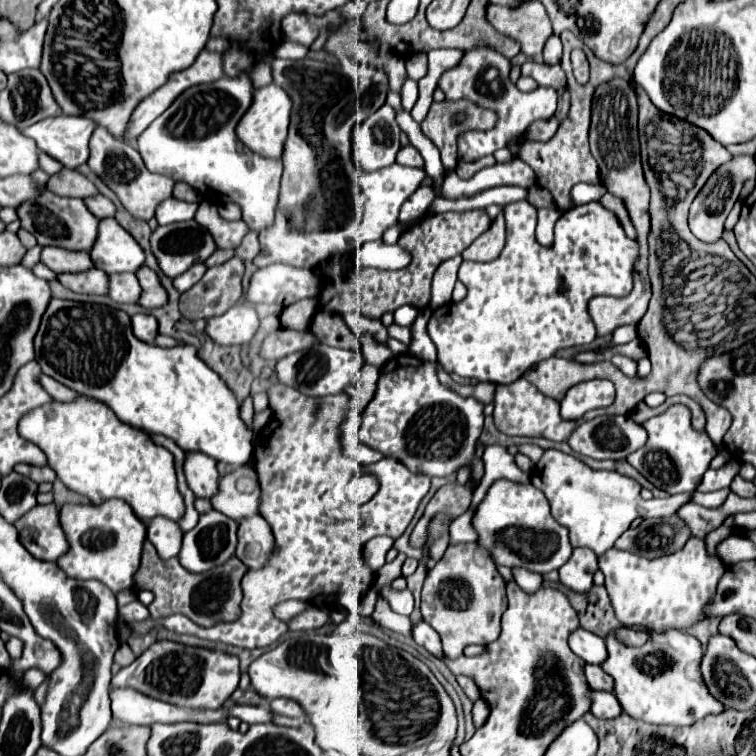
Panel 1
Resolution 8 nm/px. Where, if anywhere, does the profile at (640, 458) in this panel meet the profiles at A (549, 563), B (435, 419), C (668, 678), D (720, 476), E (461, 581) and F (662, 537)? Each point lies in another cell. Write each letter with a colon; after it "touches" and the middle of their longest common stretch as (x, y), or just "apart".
A: apart
B: apart
C: apart
D: touches (701, 479)
E: apart
F: apart

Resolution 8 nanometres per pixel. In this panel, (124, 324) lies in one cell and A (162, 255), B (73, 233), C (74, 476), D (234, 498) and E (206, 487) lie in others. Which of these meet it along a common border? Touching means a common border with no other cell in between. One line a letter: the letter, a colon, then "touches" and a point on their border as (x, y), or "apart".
A: apart
B: apart
C: touches (114, 413)
D: touches (242, 465)
E: touches (203, 454)

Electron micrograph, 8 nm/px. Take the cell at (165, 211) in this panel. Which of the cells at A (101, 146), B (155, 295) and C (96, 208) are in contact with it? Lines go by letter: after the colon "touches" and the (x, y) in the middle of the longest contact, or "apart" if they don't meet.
A: touches (159, 203)
B: apart
C: apart

